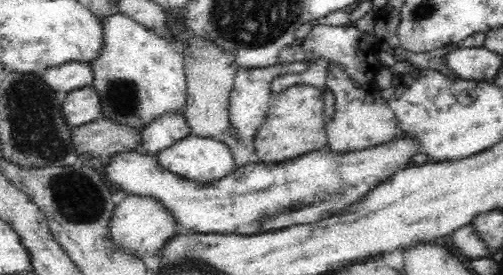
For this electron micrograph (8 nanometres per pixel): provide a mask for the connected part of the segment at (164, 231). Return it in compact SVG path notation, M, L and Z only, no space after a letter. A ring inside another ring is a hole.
M125 194L117 204L110 226L118 247L139 255L142 259L157 254L165 245L171 244L177 234L178 219L169 206L155 196Z

